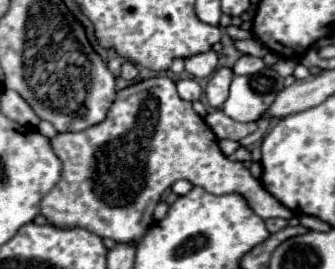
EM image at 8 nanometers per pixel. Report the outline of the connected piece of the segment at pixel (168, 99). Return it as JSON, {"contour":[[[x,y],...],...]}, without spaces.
{"contour":[[[166,76],[150,78],[120,90],[104,122],[82,132],[58,134],[50,142],[52,142],[52,150],[56,152],[56,156],[62,160],[64,166],[62,180],[42,200],[42,214],[54,226],[64,226],[64,228],[80,226],[98,236],[112,238],[118,244],[128,244],[128,242],[138,244],[138,240],[148,232],[150,224],[154,222],[154,220],[144,220],[146,214],[154,210],[164,190],[170,188],[180,178],[190,180],[194,186],[202,186],[210,194],[238,192],[248,200],[250,208],[264,220],[266,218],[290,220],[294,216],[294,212],[290,212],[286,206],[274,200],[274,196],[270,196],[270,192],[262,188],[260,180],[252,178],[252,174],[242,162],[232,162],[220,152],[214,132],[194,112],[192,104],[184,102],[178,96],[174,82]]]}

